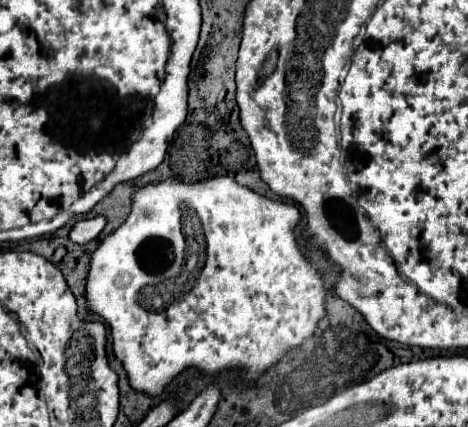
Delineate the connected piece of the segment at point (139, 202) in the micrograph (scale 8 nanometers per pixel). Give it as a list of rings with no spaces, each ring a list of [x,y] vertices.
[[[216,175],[198,183],[184,183],[178,179],[166,179],[160,183],[148,183],[142,189],[136,189],[132,193],[132,211],[128,219],[110,235],[106,235],[96,251],[90,257],[90,269],[86,275],[86,309],[92,315],[102,317],[112,335],[112,351],[114,357],[122,363],[130,387],[134,391],[146,393],[148,397],[162,395],[164,387],[172,383],[184,369],[198,369],[204,375],[218,375],[220,371],[244,371],[242,377],[238,377],[238,387],[248,387],[250,381],[256,381],[262,373],[266,373],[272,365],[280,361],[280,357],[300,347],[302,341],[306,341],[310,335],[314,335],[320,319],[326,317],[326,289],[324,281],[320,277],[320,269],[308,261],[304,251],[298,245],[298,239],[294,235],[294,229],[298,227],[302,215],[296,205],[286,200],[269,199],[264,195],[258,195],[256,191],[238,185],[228,175]]]

